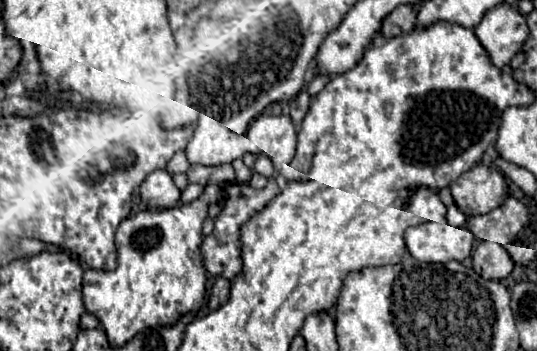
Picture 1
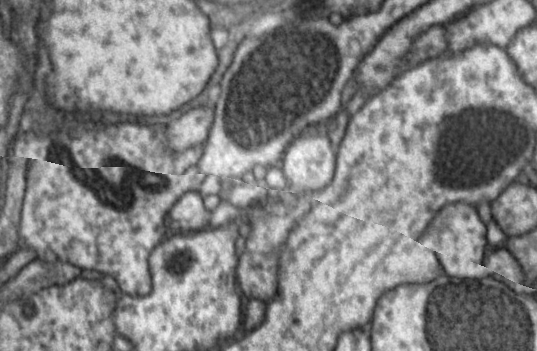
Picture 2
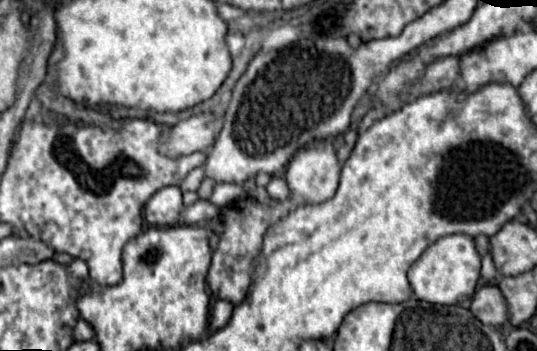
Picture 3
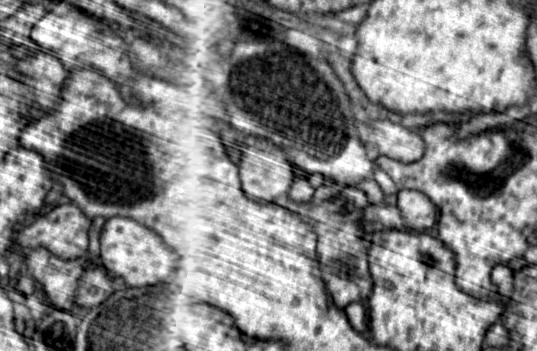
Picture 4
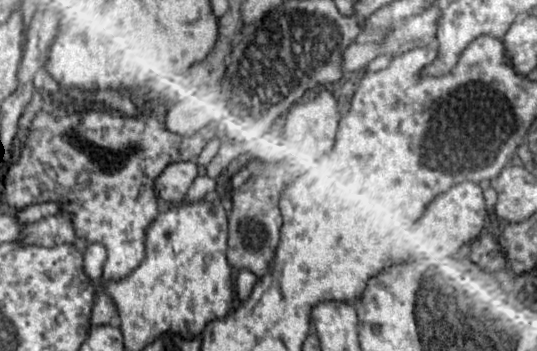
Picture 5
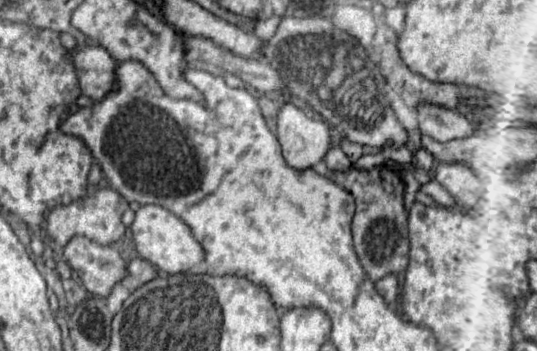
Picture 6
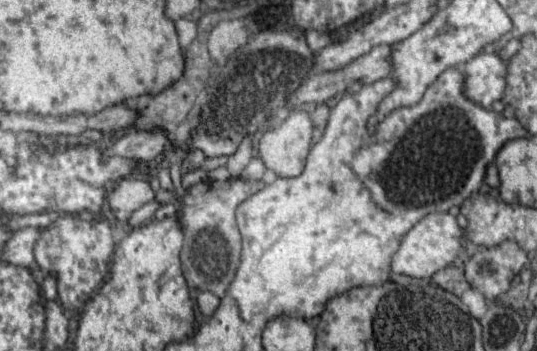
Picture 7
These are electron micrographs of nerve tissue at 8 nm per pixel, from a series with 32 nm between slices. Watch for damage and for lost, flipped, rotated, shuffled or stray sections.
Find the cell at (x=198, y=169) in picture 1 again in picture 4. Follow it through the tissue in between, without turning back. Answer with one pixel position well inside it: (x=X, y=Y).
(x=354, y=194)

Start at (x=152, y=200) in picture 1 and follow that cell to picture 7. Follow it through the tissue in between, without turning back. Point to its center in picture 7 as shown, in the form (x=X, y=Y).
(x=132, y=194)

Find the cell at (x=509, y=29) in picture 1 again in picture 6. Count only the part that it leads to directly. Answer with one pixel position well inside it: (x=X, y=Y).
(x=93, y=68)

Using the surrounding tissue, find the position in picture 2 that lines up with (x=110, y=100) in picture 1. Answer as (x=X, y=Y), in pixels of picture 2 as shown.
(x=128, y=111)

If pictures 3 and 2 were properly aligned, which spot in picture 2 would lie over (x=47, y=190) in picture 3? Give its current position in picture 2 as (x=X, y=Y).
(x=68, y=209)

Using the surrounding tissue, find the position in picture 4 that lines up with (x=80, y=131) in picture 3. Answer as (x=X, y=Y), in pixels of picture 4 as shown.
(x=499, y=135)

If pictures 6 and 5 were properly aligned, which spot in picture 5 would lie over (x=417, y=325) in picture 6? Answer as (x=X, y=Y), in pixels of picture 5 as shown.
(x=220, y=319)

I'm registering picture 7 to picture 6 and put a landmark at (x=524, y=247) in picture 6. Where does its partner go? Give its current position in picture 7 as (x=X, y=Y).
(x=62, y=255)

